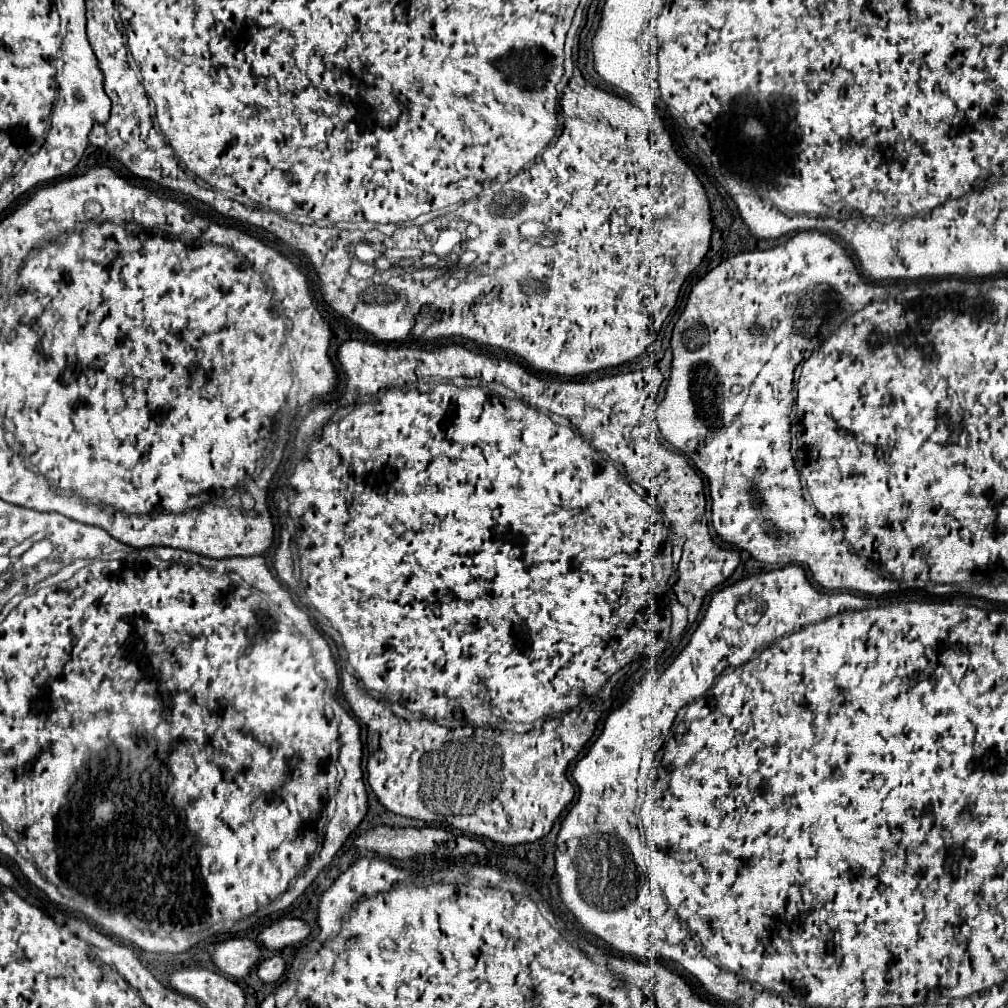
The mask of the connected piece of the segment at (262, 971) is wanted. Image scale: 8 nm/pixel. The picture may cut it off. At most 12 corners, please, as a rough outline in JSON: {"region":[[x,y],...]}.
{"region":[[271,956],[257,966],[263,982],[277,982],[285,972],[281,956]]}

